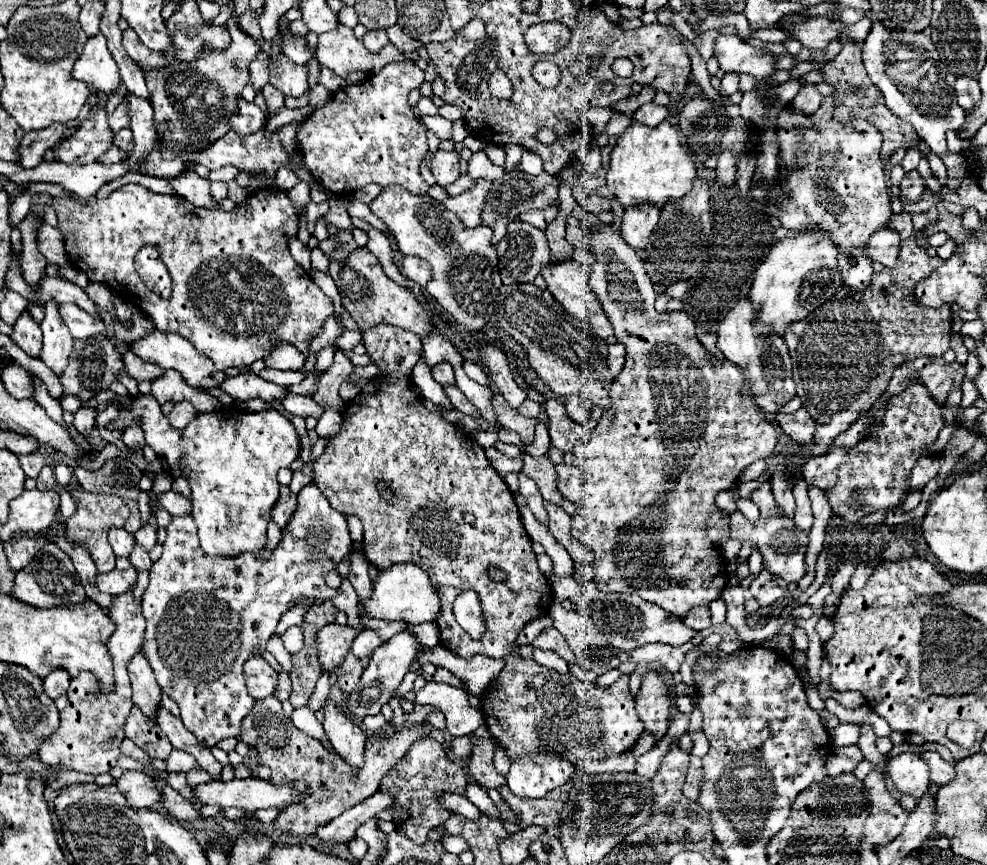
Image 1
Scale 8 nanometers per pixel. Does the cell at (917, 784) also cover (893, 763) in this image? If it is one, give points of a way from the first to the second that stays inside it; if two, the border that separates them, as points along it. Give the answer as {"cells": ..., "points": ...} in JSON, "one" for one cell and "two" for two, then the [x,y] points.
{"cells":"one","points":[[918,777]]}

